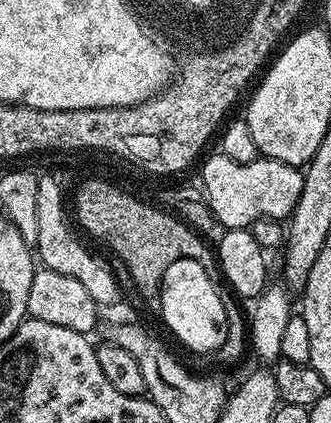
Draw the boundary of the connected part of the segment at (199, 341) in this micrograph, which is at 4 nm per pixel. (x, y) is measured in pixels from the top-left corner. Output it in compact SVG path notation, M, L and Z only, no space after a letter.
M183 258L179 262L171 262L171 266L167 266L167 270L161 279L161 307L159 315L165 319L166 326L173 331L174 338L183 347L190 348L193 352L220 353L222 346L225 345L226 340L229 338L227 310L219 299L217 290L218 285L215 283L214 277L209 276L207 270L203 270L203 266L199 266L199 262L195 262L191 258Z

